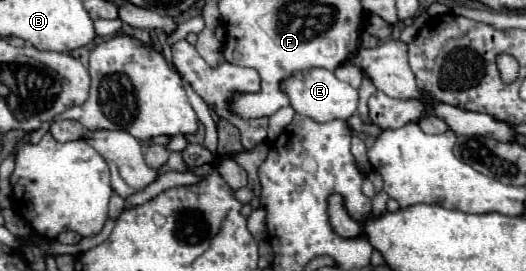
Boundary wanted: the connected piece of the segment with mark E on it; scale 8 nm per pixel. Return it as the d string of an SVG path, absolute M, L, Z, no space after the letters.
M310 68L302 72L294 72L280 84L282 92L286 92L290 106L302 114L312 118L314 122L330 122L330 120L346 120L356 112L358 104L358 90L354 90L348 82L342 82L334 76L334 72L324 70L324 68Z

